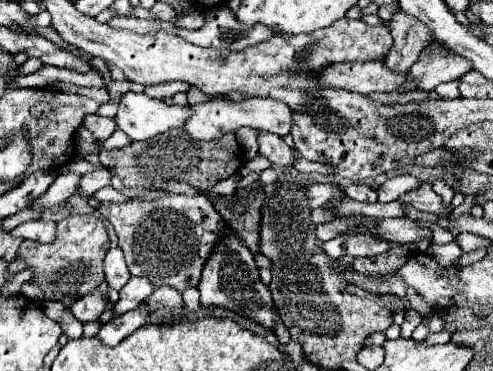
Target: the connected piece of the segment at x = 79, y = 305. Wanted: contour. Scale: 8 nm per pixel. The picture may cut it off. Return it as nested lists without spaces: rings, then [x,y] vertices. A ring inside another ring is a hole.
[[[95,290],[93,294],[87,294],[85,298],[79,298],[79,300],[75,302],[75,306],[71,306],[69,310],[71,310],[71,314],[73,314],[81,324],[85,324],[85,322],[97,320],[97,318],[103,314],[105,306],[107,306],[107,302],[103,300],[101,292]]]

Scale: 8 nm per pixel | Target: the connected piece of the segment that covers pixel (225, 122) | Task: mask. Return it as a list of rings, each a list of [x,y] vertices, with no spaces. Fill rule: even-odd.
[[[249,98],[241,102],[211,100],[205,104],[195,104],[191,108],[193,108],[193,116],[189,118],[189,124],[185,124],[185,130],[195,140],[215,140],[227,132],[237,132],[241,126],[265,130],[277,136],[287,136],[293,124],[293,110],[285,102],[273,98]]]

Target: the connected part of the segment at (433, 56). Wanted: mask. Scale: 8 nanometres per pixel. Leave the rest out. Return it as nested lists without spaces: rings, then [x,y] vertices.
[[[435,48],[423,50],[419,54],[419,60],[415,62],[413,70],[407,74],[405,90],[419,90],[419,92],[431,92],[441,82],[457,80],[461,74],[469,72],[469,60],[461,58],[453,52],[447,52],[447,56],[441,56]]]

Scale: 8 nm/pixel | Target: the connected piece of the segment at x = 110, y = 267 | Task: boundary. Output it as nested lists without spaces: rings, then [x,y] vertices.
[[[113,246],[113,248],[107,252],[103,272],[105,272],[105,280],[107,280],[109,288],[121,290],[121,288],[127,284],[127,280],[129,280],[131,276],[129,276],[125,258],[123,258],[123,254],[121,254],[121,248]]]

